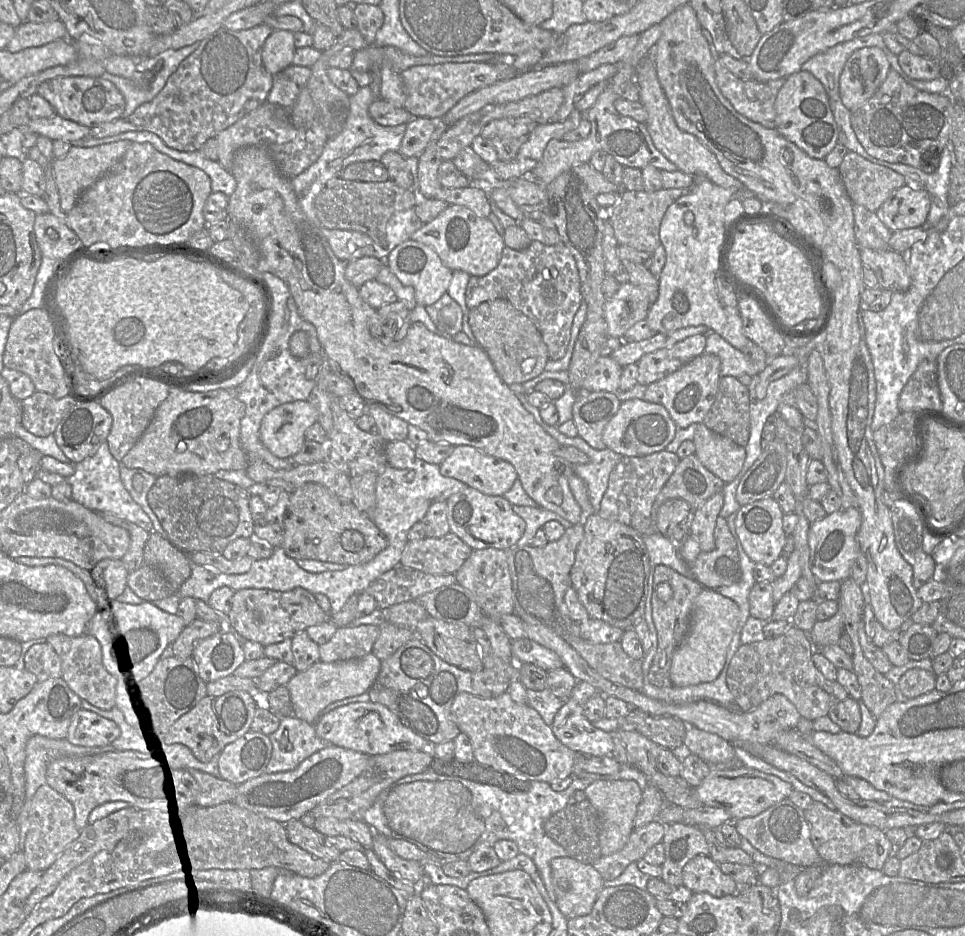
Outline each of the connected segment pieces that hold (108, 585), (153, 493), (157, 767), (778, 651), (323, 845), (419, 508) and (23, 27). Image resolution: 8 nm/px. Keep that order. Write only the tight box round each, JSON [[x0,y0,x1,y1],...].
[[90,559,130,602],[147,474,255,554],[46,751,196,830],[726,625,849,721],[282,820,341,862],[373,459,467,560],[5,19,67,53]]

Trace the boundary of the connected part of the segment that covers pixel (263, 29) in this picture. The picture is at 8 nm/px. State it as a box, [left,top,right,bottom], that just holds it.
[90,23,273,151]

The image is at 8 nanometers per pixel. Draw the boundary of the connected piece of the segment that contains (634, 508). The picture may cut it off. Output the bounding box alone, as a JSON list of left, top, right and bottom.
[599,450,680,535]

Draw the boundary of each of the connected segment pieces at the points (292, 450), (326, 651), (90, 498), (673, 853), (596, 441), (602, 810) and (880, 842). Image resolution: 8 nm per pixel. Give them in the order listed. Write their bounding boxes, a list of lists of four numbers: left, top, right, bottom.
[[261,400,317,460],[319,626,379,663],[66,440,153,532],[660,824,709,885],[572,391,620,450],[585,780,642,856],[804,801,891,870]]

